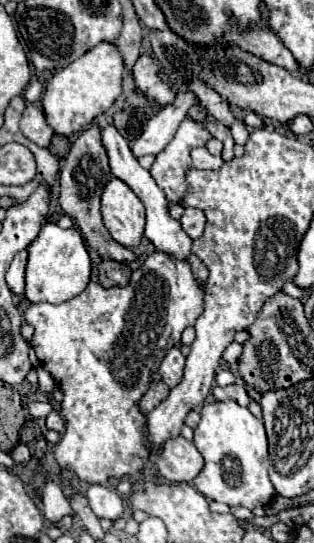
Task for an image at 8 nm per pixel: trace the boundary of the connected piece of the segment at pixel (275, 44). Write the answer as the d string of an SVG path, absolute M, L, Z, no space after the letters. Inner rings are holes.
M232 20L230 24L234 30L228 34L228 40L232 40L236 46L240 46L242 50L246 50L246 52L250 52L274 66L280 66L292 74L298 72L296 58L292 56L292 52L282 44L282 40L274 32L252 28L244 34L238 34L236 20Z

